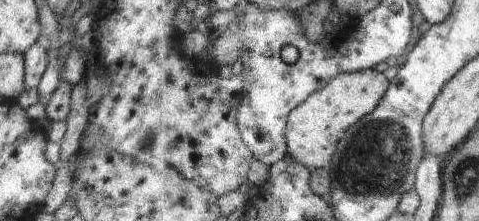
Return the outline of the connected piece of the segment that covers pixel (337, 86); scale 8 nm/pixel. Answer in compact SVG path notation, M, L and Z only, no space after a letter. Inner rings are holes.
M376 68L343 73L334 78L323 90L311 95L306 103L291 113L287 135L289 155L311 169L330 170L342 138L352 126L378 109L390 86L391 80Z

